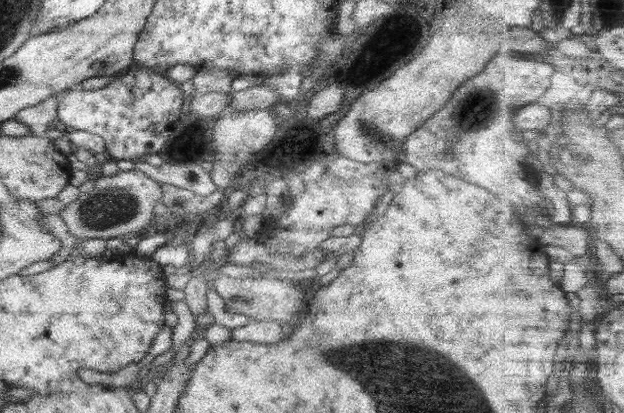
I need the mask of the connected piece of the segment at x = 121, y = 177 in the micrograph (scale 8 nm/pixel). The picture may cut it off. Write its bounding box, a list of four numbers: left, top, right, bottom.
[58,170,161,242]

